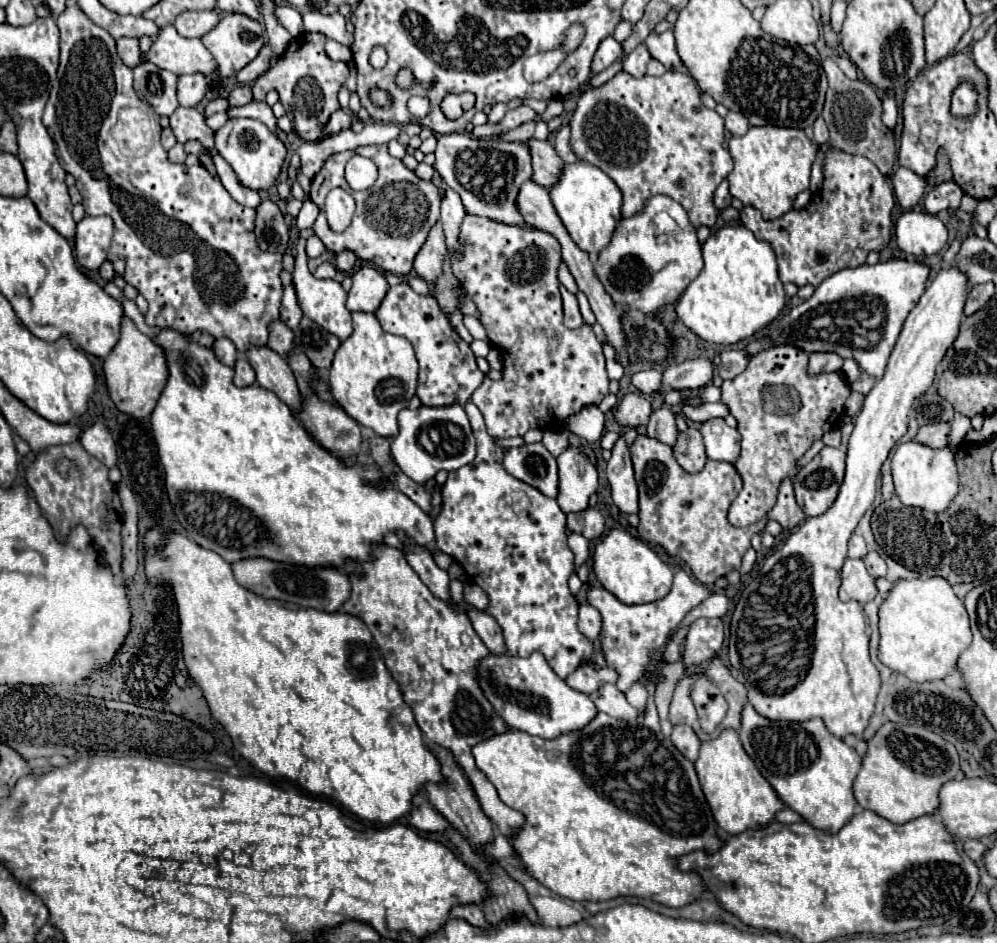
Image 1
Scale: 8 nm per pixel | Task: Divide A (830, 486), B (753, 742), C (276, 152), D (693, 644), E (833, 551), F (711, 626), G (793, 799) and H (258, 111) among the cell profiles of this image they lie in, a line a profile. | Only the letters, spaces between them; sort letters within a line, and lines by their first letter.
A
B G
C
D F
E
H

